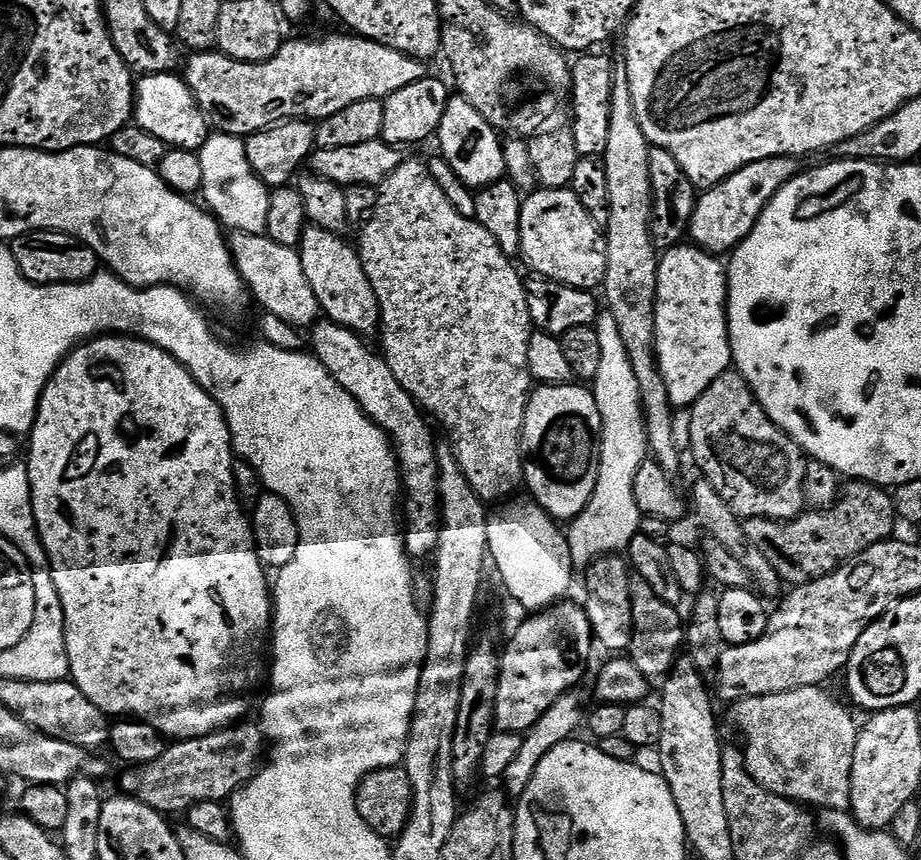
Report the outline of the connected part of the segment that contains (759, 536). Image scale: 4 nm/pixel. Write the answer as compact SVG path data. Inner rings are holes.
M852 480L843 485L835 504L824 512L805 511L795 520L744 520L746 538L750 538L754 550L774 566L781 581L788 586L809 584L818 578L826 578L838 570L848 560L878 542L893 535L892 527L897 527L896 511L892 497L878 484L868 484L865 480Z

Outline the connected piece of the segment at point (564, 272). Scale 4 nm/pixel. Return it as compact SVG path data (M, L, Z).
M571 187L541 188L529 191L522 200L522 242L519 259L537 277L571 288L596 290L606 278L608 241L601 225L586 214Z

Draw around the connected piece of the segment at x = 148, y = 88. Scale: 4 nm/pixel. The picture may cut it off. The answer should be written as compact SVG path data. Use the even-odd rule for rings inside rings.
M159 72L140 76L135 81L135 86L134 123L142 130L146 130L146 134L162 138L162 142L166 142L169 148L199 152L201 146L208 141L210 125L186 81L172 72Z

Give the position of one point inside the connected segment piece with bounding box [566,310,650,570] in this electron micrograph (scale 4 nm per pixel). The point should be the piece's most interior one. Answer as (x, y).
(608, 523)

